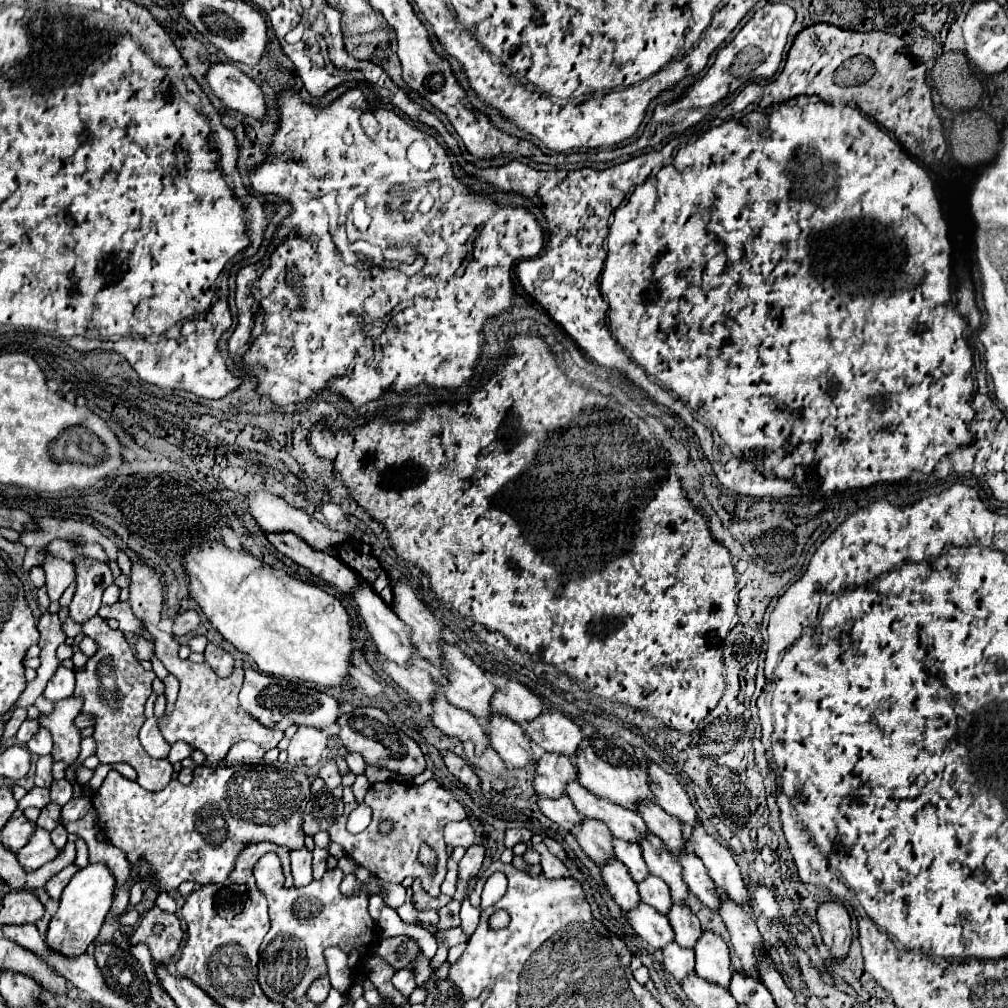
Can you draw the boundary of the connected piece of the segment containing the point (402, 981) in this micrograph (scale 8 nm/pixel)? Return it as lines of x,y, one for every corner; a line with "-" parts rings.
413,968
397,970
397,972
395,972
395,976
392,978
392,982
395,988
397,988
397,990
401,990
401,994
405,994
405,996
409,996
409,994
417,988

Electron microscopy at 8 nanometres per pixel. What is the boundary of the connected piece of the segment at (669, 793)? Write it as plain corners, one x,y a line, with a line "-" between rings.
659,766
649,768
649,784
653,784
653,794
655,800
659,800
661,808
681,820
683,826
687,828
697,828
701,826
701,820
697,818
697,812
683,790
683,786
677,782
675,776
663,772

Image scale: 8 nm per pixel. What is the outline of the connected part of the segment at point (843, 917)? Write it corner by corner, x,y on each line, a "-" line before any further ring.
839,902
821,904
817,910
817,922
821,928
823,942
831,950
833,958
835,960
845,958
849,954
851,940
853,940
851,920
845,906

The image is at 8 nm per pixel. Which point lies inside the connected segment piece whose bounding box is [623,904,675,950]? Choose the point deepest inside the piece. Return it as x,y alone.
653,927

